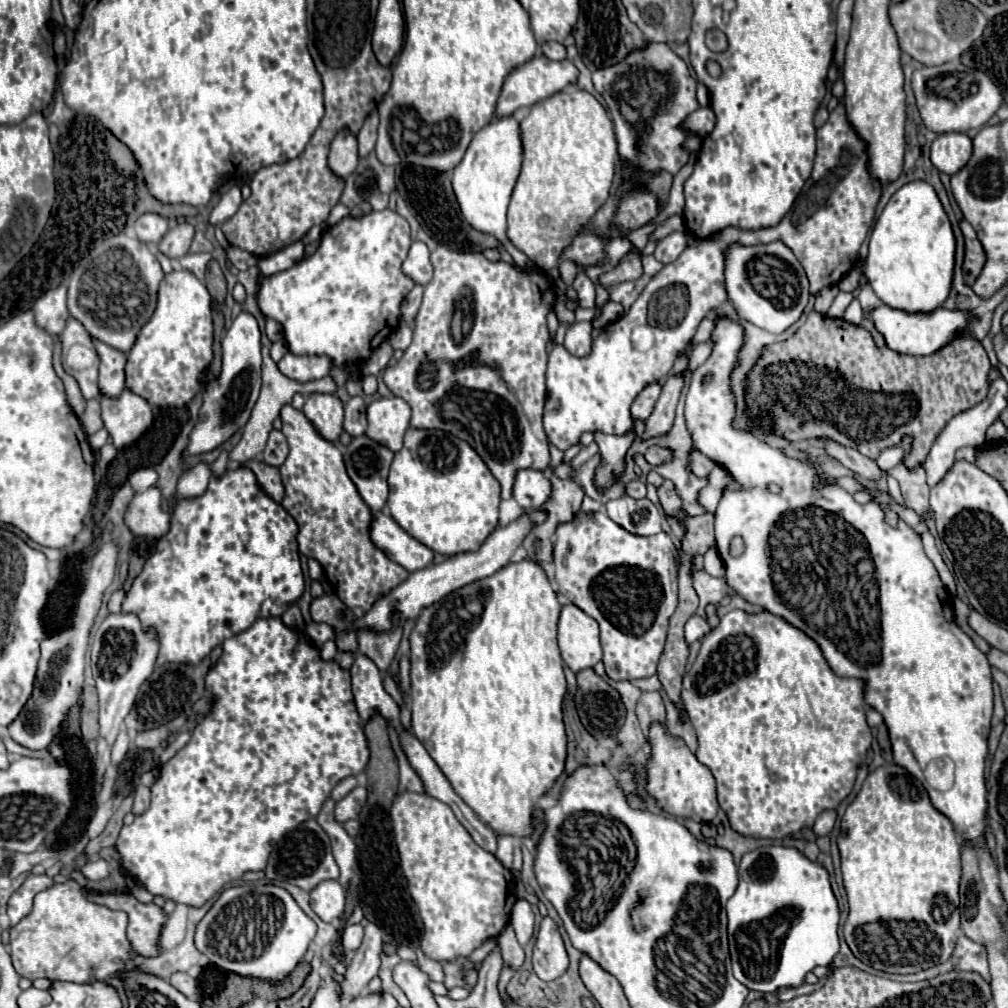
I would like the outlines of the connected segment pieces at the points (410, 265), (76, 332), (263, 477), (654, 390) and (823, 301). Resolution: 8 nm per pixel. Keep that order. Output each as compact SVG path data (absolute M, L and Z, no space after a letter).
M420 241L412 243L412 247L408 251L408 257L402 263L402 271L414 283L426 285L426 281L430 281L434 269L430 265L430 251L428 251L428 247L424 243L420 243Z
M68 317L66 321L66 327L60 335L60 341L62 345L68 349L72 345L92 345L92 337L90 333L84 329L84 325L80 321L76 321L74 317Z
M250 459L250 461L242 463L242 465L248 467L248 469L256 475L256 481L258 481L260 489L262 489L270 499L274 499L276 503L282 501L282 497L284 497L284 487L282 487L278 469L268 467L266 463L258 463L258 461L254 461L254 459Z
M658 383L648 385L648 387L634 399L634 403L632 403L632 417L644 421L644 419L652 413L652 409L654 409L654 405L656 405L656 401L658 401L658 395L660 395L660 385L658 385Z
M834 285L834 287L830 287L830 289L822 289L822 293L818 293L816 295L816 303L814 303L814 309L818 311L818 313L826 313L828 311L828 307L832 305L832 301L834 301L834 297L836 297L836 293L838 293L840 289Z

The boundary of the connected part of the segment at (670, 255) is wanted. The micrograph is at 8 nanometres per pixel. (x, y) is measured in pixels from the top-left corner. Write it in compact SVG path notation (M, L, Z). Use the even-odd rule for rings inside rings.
M672 233L660 239L654 255L656 259L676 259L686 249L686 237L684 233Z

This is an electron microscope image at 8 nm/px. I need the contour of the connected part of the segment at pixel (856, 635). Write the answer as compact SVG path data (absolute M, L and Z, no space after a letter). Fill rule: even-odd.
M716 317L710 341L714 343L710 357L692 373L684 419L688 433L692 435L692 447L722 465L740 485L740 491L722 493L714 513L716 547L726 569L728 587L744 601L760 605L764 611L782 617L786 623L814 639L830 669L838 677L864 679L864 701L884 717L896 765L904 767L924 783L924 769L932 759L950 757L954 761L956 781L952 789L926 789L934 807L956 825L962 839L972 841L974 845L984 845L984 759L988 753L992 717L990 663L972 639L958 627L950 601L952 597L940 581L936 567L926 557L920 533L902 519L898 527L890 527L880 503L870 501L860 505L840 485L820 483L820 473L812 465L784 455L782 449L770 447L756 439L750 431L732 429L736 403L730 389L730 375L738 365L738 353L744 345L744 327L734 319ZM706 373L712 375L712 381L702 385L702 377ZM770 483L780 485L782 491L778 495L770 493ZM734 535L740 535L746 545L746 551L736 559L728 553L728 545Z

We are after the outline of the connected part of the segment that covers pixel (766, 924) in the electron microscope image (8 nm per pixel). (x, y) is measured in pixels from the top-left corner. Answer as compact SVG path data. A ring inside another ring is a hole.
M760 847L746 853L738 867L738 887L728 899L728 941L734 977L752 991L774 993L780 987L798 987L816 965L830 965L838 953L840 911L832 893L828 873L806 859L794 847Z

